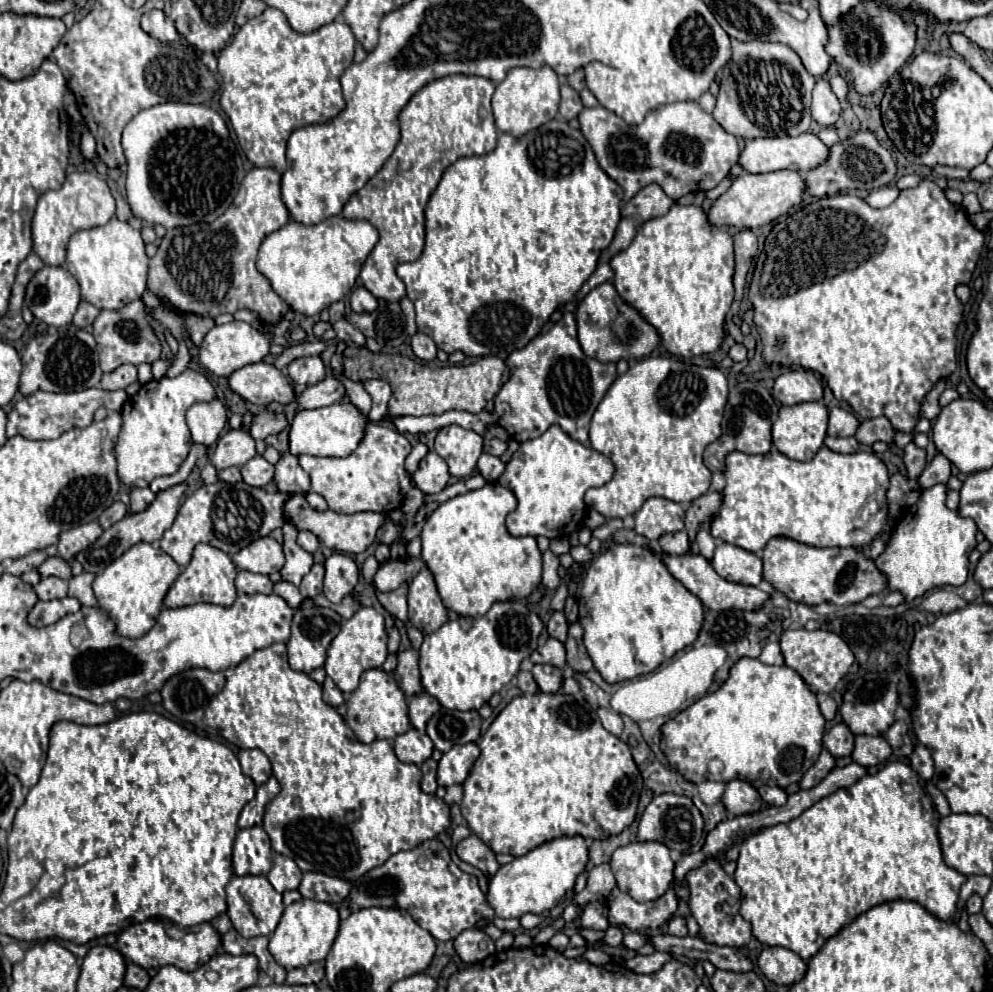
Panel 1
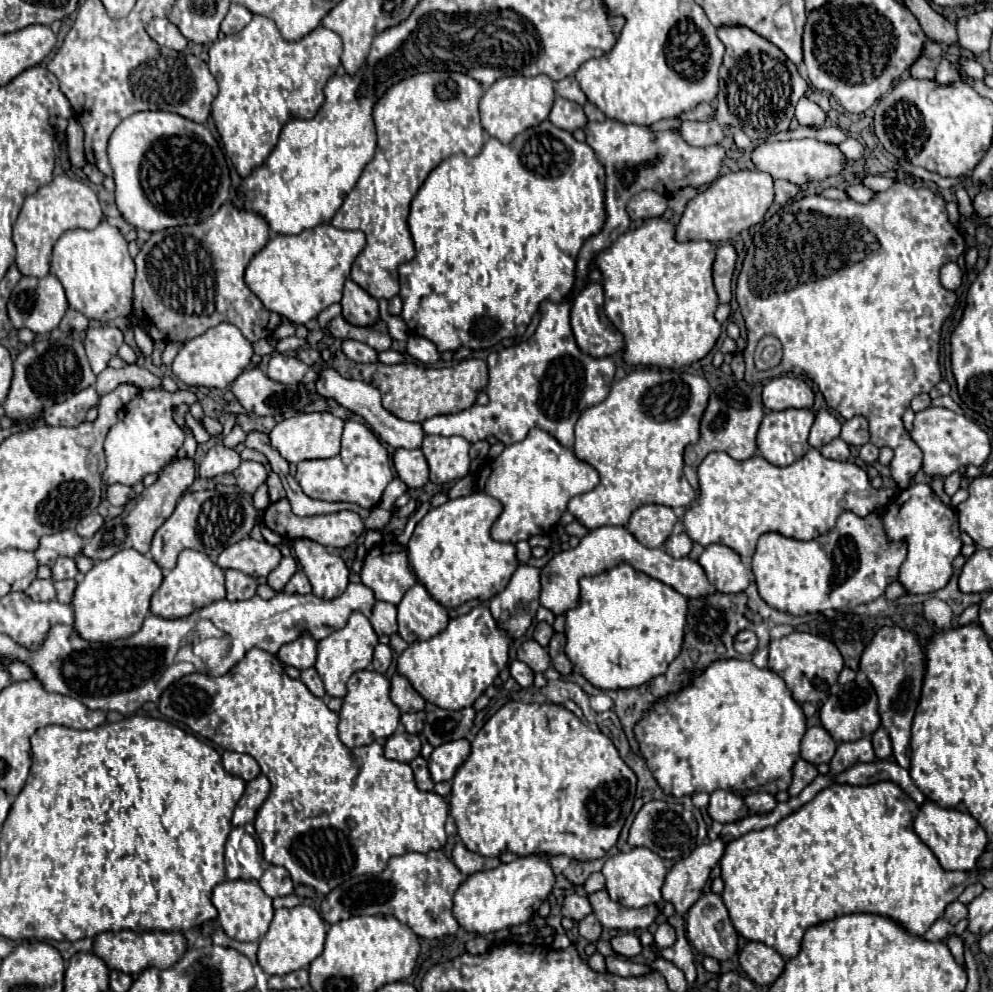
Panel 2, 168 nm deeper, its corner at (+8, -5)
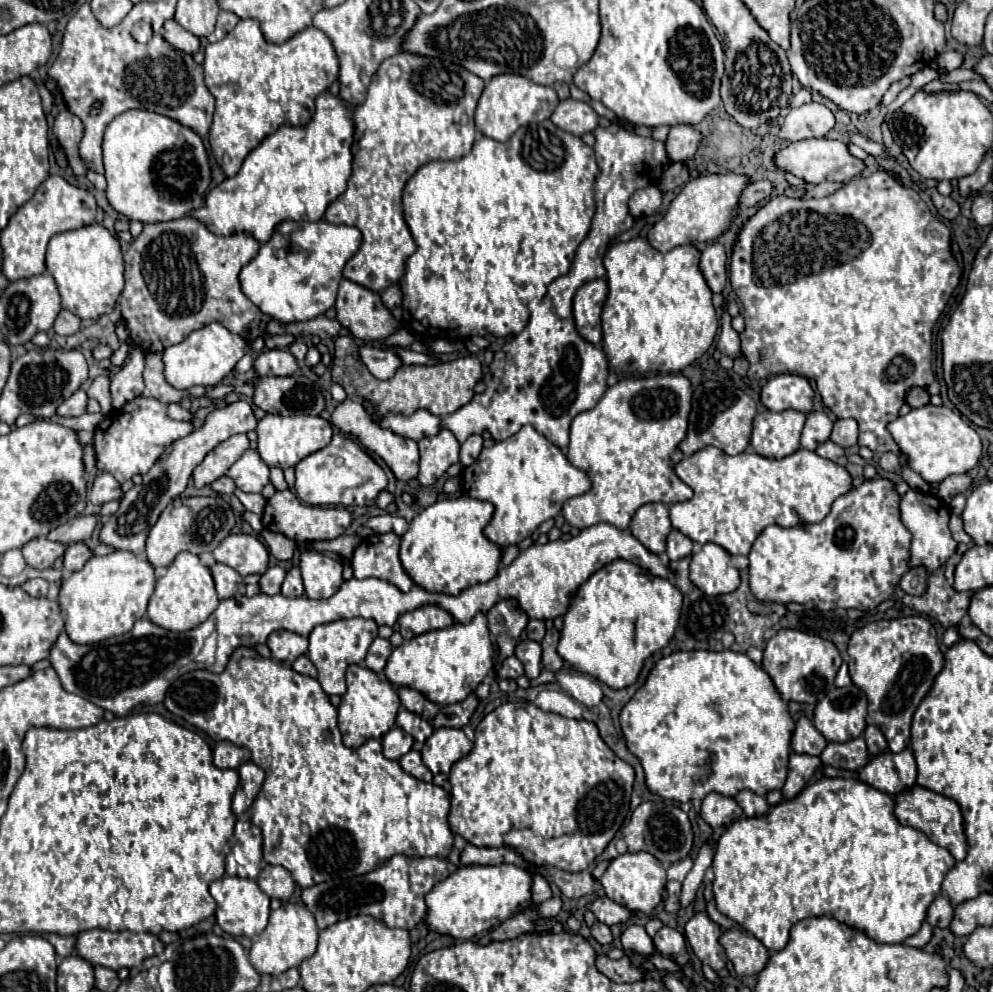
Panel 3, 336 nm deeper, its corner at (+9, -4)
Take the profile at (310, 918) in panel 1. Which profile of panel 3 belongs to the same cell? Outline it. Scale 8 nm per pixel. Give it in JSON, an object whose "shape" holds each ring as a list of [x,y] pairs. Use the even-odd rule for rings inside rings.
{"shape":[[[282,904],[278,910],[270,914],[270,922],[264,928],[262,934],[256,936],[252,948],[250,948],[250,962],[258,970],[258,974],[282,974],[290,968],[296,968],[302,964],[302,960],[310,958],[316,952],[318,944],[318,926],[310,910],[300,904]]]}

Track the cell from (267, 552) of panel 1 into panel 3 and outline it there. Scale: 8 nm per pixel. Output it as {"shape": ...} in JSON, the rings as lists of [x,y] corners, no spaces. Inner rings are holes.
{"shape":[[[230,534],[212,554],[216,562],[234,568],[242,576],[264,574],[270,560],[266,546],[256,536],[248,534]]]}

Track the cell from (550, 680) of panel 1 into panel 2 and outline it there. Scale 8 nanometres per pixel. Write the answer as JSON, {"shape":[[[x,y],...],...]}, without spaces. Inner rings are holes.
{"shape":[[[511,661],[509,673],[523,689],[529,689],[533,685],[533,671],[523,661]]]}

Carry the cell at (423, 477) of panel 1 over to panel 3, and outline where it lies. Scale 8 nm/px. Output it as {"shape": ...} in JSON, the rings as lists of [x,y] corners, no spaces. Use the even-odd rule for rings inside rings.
{"shape":[[[344,400],[334,412],[332,412],[332,422],[344,432],[344,434],[350,434],[354,438],[358,438],[368,450],[376,452],[388,466],[390,470],[394,472],[394,476],[402,482],[408,482],[408,480],[414,480],[418,476],[418,464],[420,464],[420,456],[418,456],[418,446],[414,440],[408,440],[408,438],[402,438],[402,436],[396,436],[392,434],[390,430],[382,430],[376,426],[376,422],[372,422],[372,418],[366,414],[364,406],[360,402],[354,402],[354,400]]]}

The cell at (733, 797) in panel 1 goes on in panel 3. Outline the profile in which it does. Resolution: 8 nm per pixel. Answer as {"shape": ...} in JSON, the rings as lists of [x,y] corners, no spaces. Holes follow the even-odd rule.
{"shape":[[[710,792],[700,808],[700,816],[712,826],[722,828],[726,824],[732,824],[744,816],[742,808],[736,804],[734,798],[728,798],[718,792]]]}

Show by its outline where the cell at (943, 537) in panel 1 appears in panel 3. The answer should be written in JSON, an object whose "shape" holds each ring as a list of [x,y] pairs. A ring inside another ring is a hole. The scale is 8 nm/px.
{"shape":[[[908,490],[902,500],[900,500],[900,518],[902,524],[910,530],[912,534],[912,544],[910,544],[910,568],[918,568],[924,566],[928,574],[932,574],[934,570],[938,570],[942,564],[946,564],[946,560],[954,554],[956,550],[956,540],[950,534],[948,528],[948,520],[950,520],[950,506],[946,502],[942,502],[938,496],[934,494],[926,494],[926,492],[916,492],[916,490]]]}

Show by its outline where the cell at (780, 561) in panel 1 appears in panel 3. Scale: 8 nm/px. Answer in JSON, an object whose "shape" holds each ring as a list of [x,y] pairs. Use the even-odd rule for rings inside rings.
{"shape":[[[886,478],[866,480],[862,486],[852,488],[850,494],[840,496],[830,514],[812,526],[782,528],[768,526],[760,532],[750,550],[750,590],[762,602],[780,604],[812,604],[816,610],[834,608],[858,608],[872,610],[884,602],[898,586],[902,574],[906,574],[912,535],[900,522],[898,514],[898,494],[894,484]]]}

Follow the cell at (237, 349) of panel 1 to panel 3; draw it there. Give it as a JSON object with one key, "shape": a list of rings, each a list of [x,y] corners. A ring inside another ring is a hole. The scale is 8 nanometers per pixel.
{"shape":[[[212,322],[210,326],[194,330],[184,342],[164,350],[164,356],[162,356],[164,376],[166,376],[168,384],[174,386],[176,390],[186,390],[192,386],[206,386],[206,388],[216,386],[218,382],[222,382],[222,378],[226,378],[234,370],[238,360],[248,350],[250,350],[250,346],[244,338],[232,334],[222,324]]]}

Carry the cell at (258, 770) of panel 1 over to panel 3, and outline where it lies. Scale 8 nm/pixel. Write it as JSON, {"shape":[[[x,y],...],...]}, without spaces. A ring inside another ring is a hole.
{"shape":[[[218,742],[214,746],[214,766],[228,770],[228,768],[240,768],[242,764],[252,762],[252,756],[246,748],[234,746],[232,742]]]}

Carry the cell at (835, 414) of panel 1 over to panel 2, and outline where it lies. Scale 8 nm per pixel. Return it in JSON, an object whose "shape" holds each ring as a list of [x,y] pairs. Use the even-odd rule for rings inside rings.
{"shape":[[[819,411],[815,415],[815,423],[809,433],[809,445],[815,449],[821,449],[823,443],[837,439],[839,433],[841,433],[841,423],[829,411]]]}

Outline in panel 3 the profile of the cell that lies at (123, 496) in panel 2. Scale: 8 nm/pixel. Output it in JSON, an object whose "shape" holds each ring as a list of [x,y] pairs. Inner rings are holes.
{"shape":[[[98,474],[98,478],[92,484],[92,492],[90,492],[90,502],[92,504],[104,504],[110,500],[122,500],[124,492],[120,488],[120,482],[112,476],[112,474]]]}

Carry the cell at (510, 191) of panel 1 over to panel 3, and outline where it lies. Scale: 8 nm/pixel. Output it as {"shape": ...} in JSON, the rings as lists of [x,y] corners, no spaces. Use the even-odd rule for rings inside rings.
{"shape":[[[550,120],[518,128],[516,134],[508,142],[496,142],[488,136],[480,136],[474,142],[472,152],[460,160],[434,160],[434,162],[424,164],[408,180],[404,194],[402,194],[404,218],[414,236],[416,246],[418,246],[418,250],[406,262],[406,272],[400,282],[402,298],[404,298],[402,300],[402,310],[404,310],[402,322],[412,330],[412,334],[430,336],[430,338],[438,338],[438,334],[444,334],[450,338],[470,338],[470,336],[492,334],[496,338],[504,338],[504,336],[522,332],[524,326],[528,324],[528,302],[530,300],[540,302],[546,296],[550,282],[554,282],[558,276],[564,276],[568,272],[578,244],[586,238],[586,234],[590,230],[590,222],[594,216],[592,186],[594,186],[596,176],[598,176],[598,166],[596,166],[596,158],[594,158],[594,148],[584,144],[578,136],[556,128]]]}

